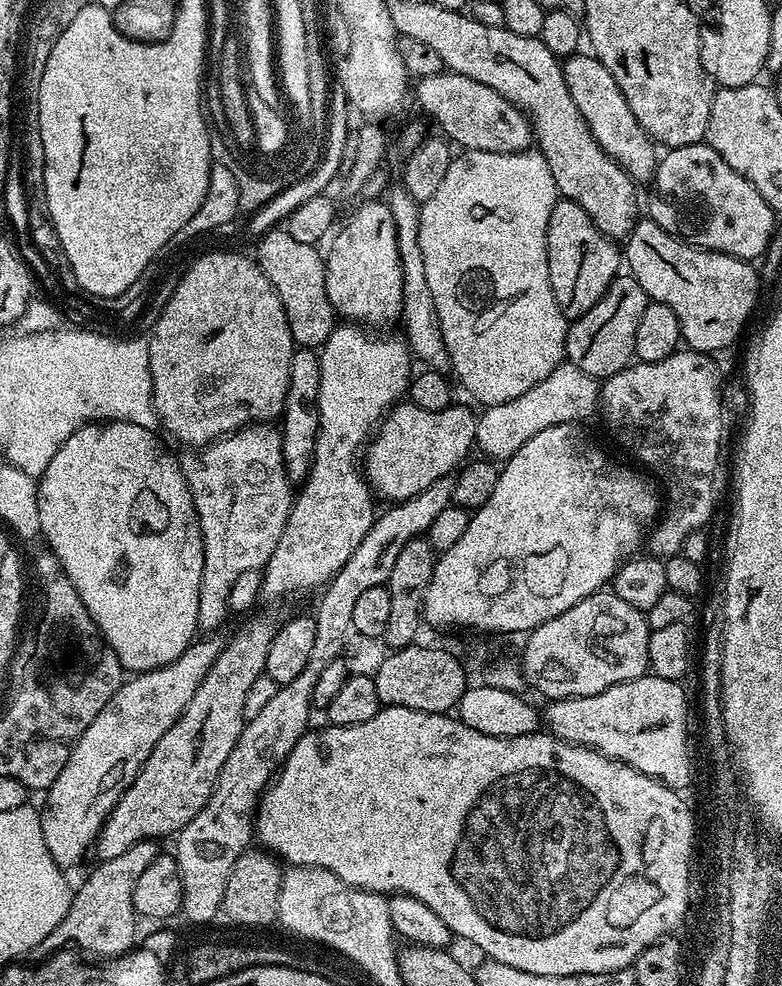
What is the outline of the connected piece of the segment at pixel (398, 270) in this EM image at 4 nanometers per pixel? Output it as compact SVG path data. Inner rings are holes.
M372 198L367 202L364 202L368 204L362 205L361 208L358 209L357 212L354 213L353 216L345 222L344 229L342 229L340 233L337 231L335 235L331 237L331 240L333 239L332 249L330 249L329 252L326 252L326 263L324 265L324 269L326 270L326 294L330 298L330 302L332 303L333 308L336 309L337 313L339 313L341 317L347 318L352 322L359 322L364 326L376 326L372 324L392 324L394 322L396 324L397 321L401 319L401 312L403 310L403 274L402 266L399 262L398 238L395 236L394 218L391 217L391 210L389 205L384 202L379 204L380 202L381 201L376 198Z

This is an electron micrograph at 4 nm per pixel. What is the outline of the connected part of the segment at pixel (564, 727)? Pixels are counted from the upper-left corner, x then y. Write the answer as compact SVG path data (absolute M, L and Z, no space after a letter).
M645 674L639 676L638 678L634 678L630 682L622 682L618 686L610 686L606 690L602 690L602 694L590 694L589 696L575 696L574 698L562 698L561 700L553 700L547 706L548 709L543 709L542 712L542 720L543 723L546 725L548 724L547 731L551 733L551 735L558 737L559 740L565 740L568 744L580 744L584 748L593 748L596 752L602 753L604 756L609 756L610 758L614 758L615 760L621 760L624 764L629 764L634 770L638 770L642 774L646 774L647 776L652 776L656 780L660 780L663 784L667 784L668 787L674 788L677 790L684 790L684 787L687 786L688 783L693 782L694 780L694 760L688 757L688 700L684 697L684 687L685 685L681 683L679 680L667 680L666 678L658 678L657 676L653 676L651 674Z

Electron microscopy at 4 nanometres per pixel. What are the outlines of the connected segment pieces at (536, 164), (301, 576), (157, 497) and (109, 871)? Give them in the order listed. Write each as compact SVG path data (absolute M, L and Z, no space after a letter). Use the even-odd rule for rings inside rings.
M467 150L453 155L450 166L446 170L446 178L438 186L438 191L420 207L420 225L418 226L418 243L425 259L427 285L430 286L431 297L441 322L442 337L448 351L448 363L451 371L456 371L455 379L480 403L480 406L510 402L510 398L518 398L518 394L526 394L530 386L538 386L542 378L546 378L560 364L565 363L564 343L568 337L567 316L562 314L558 302L554 298L554 290L550 286L550 270L548 269L548 223L558 199L554 174L550 174L550 166L546 158L538 150L522 152L487 152L486 150Z
M340 322L330 338L326 338L323 348L319 349L318 442L314 446L314 458L308 476L295 493L282 538L278 538L274 554L270 554L264 563L262 593L265 597L284 596L287 592L308 592L311 588L323 589L332 577L340 573L342 566L346 566L350 554L358 550L358 542L362 542L362 538L366 538L366 530L370 530L377 501L362 471L362 453L384 417L405 399L414 375L414 357L405 341L399 335L375 336L372 332L375 331L352 322Z
M113 420L111 422L97 422L86 424L79 428L50 458L50 466L38 477L36 493L38 494L38 522L40 523L40 536L45 540L47 547L58 558L58 562L66 570L70 582L74 582L74 590L82 598L86 610L100 627L104 640L118 654L125 669L129 673L149 672L167 664L173 664L182 653L193 643L198 632L198 586L202 582L202 562L204 561L204 543L200 533L200 523L196 517L196 507L188 489L184 472L180 469L180 461L171 456L162 445L156 441L151 427L140 422L130 420Z
M139 840L126 854L118 854L118 858L101 860L96 869L88 876L88 881L81 888L77 887L72 893L70 910L38 946L30 953L31 959L43 962L53 954L75 946L93 952L96 958L115 958L125 952L133 951L136 940L136 907L134 906L134 886L138 886L138 878L146 871L146 866L154 862L158 855L156 840ZM72 944L77 944L72 945ZM80 947L80 948L79 948Z

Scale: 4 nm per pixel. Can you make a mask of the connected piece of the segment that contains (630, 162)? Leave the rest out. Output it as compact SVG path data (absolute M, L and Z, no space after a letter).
M572 53L561 63L570 98L578 106L579 112L588 124L588 129L591 130L592 137L599 142L600 148L637 183L649 183L655 176L658 163L655 143L634 118L625 95L618 89L614 76L606 70L606 66L602 66L600 60L591 53L582 53Z

